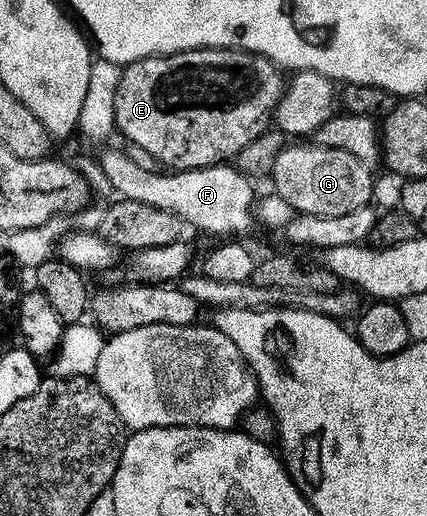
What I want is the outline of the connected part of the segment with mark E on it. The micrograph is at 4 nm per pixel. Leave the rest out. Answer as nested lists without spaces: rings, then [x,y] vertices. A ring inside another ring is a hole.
[[[202,47],[195,51],[177,51],[174,55],[152,55],[130,63],[122,70],[112,106],[113,122],[116,130],[126,135],[125,139],[128,142],[147,149],[147,152],[157,159],[158,164],[165,166],[166,163],[166,168],[188,171],[191,167],[212,167],[214,163],[232,160],[245,145],[249,145],[260,134],[270,129],[273,110],[277,108],[277,103],[281,100],[281,92],[284,91],[285,84],[282,68],[272,63],[267,57],[254,55],[252,51],[239,51],[232,47]]]

